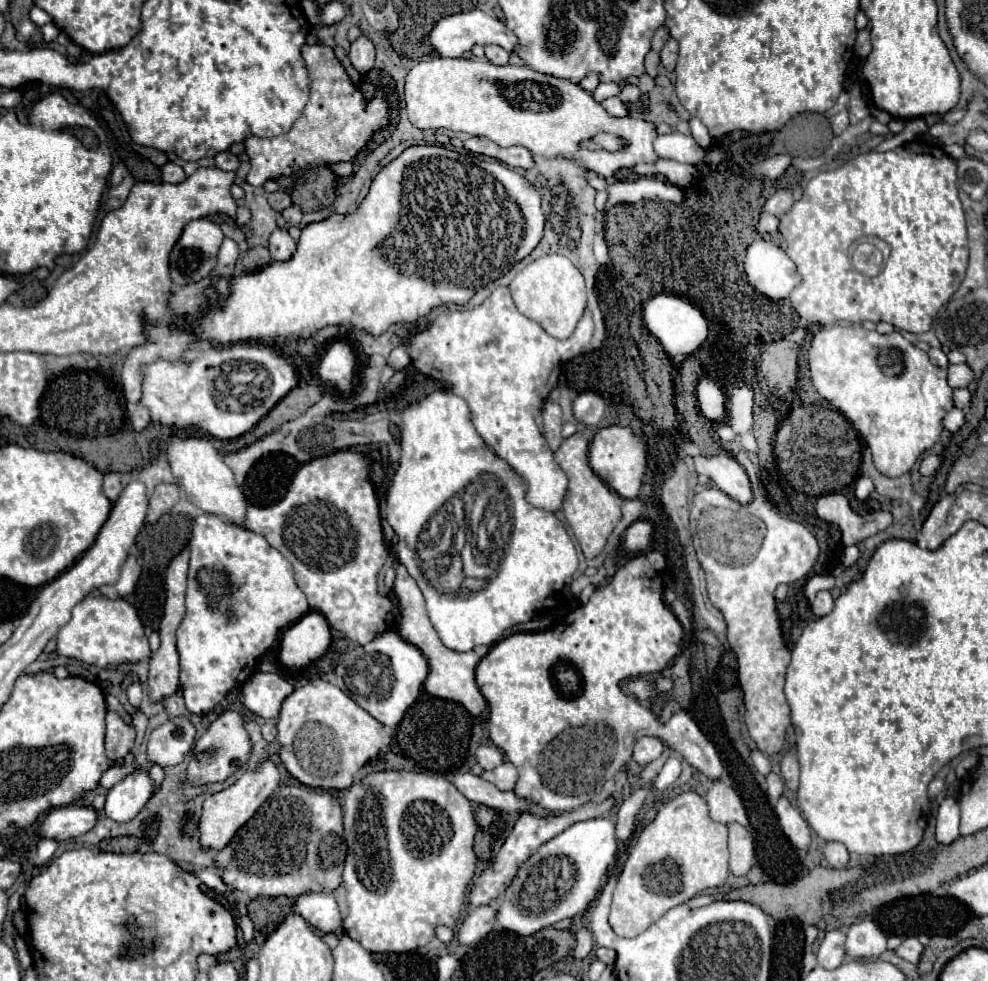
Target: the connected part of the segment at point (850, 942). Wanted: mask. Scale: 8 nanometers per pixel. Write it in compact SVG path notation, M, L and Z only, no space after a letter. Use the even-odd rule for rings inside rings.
M862 919L846 929L844 951L852 959L876 959L886 951L886 935L874 921Z

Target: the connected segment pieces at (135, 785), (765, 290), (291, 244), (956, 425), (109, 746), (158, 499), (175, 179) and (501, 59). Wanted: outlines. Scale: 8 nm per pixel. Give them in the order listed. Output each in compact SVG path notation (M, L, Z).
M134 771L114 785L104 803L104 813L116 823L132 821L152 795L152 779L148 771Z
M758 239L746 247L744 273L762 295L780 301L800 283L796 265L792 259L772 241Z
M276 229L270 237L268 251L274 261L288 261L288 257L292 257L292 253L296 251L296 241L286 229Z
M950 409L946 415L944 415L944 421L942 425L948 429L948 431L958 431L962 425L964 425L964 411L962 409Z
M108 711L106 715L106 753L112 761L122 761L128 753L134 751L136 729L132 723L126 723L120 713Z
M166 483L158 485L150 497L146 521L156 523L164 513L168 513L178 503L178 495L180 495L178 485L166 485Z
M166 163L162 167L162 181L164 183L182 183L186 179L186 173L180 165L176 163Z
M486 45L484 51L486 51L486 59L490 63L494 63L494 65L508 65L510 53L506 49L500 49L500 45Z

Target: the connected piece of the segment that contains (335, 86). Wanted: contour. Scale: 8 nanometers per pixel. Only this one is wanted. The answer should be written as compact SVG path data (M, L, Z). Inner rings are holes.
M304 45L300 49L308 77L310 77L310 97L304 107L302 117L292 125L288 133L278 137L244 139L246 153L250 157L252 169L248 173L250 185L262 185L268 179L278 179L280 175L296 175L310 165L330 165L336 161L352 161L356 153L368 143L374 131L388 125L388 103L380 91L376 91L370 103L364 101L358 87L348 79L348 73L334 57L334 51L326 45Z

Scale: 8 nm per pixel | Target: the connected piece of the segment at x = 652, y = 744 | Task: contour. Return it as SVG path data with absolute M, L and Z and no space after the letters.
M640 737L636 741L636 745L634 745L632 759L638 765L646 765L646 763L658 759L660 753L662 753L662 749L664 749L664 745L662 745L662 741L658 737Z

